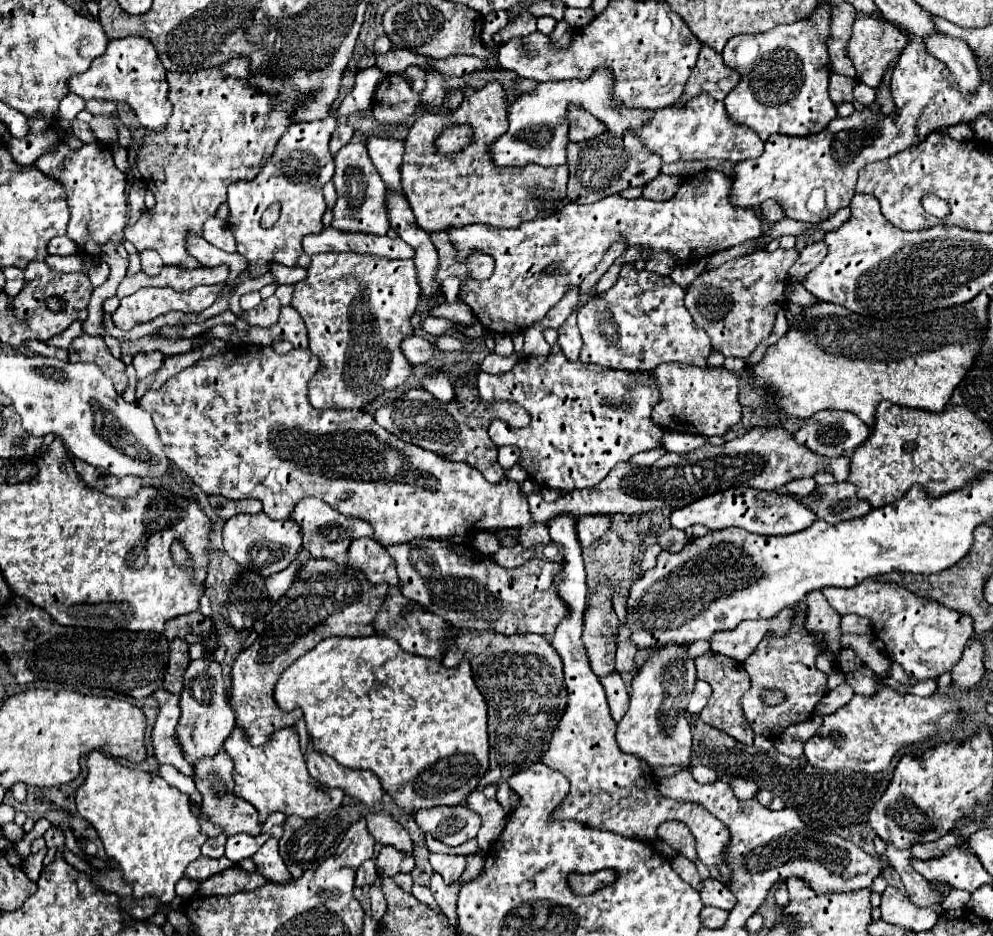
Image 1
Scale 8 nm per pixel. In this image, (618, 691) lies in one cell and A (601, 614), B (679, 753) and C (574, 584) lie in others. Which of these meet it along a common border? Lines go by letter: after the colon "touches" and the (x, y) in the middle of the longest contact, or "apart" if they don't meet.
A: touches (608, 674)
B: touches (628, 707)
C: touches (607, 701)

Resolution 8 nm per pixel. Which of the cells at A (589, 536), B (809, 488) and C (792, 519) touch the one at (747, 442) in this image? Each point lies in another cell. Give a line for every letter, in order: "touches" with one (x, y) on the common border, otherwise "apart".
A: touches (595, 514)
B: touches (798, 478)
C: touches (725, 490)

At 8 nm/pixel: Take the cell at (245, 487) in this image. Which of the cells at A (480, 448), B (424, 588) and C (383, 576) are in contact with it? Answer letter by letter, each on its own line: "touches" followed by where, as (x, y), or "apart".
A: touches (436, 453)
B: touches (421, 537)
C: touches (378, 541)

